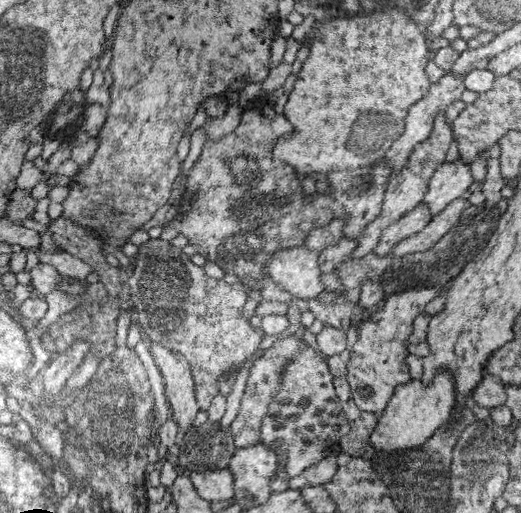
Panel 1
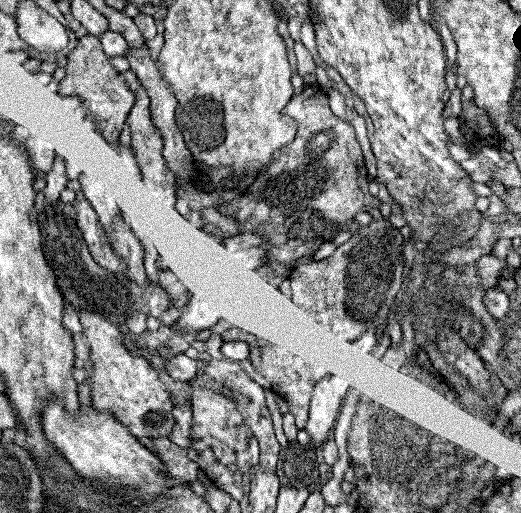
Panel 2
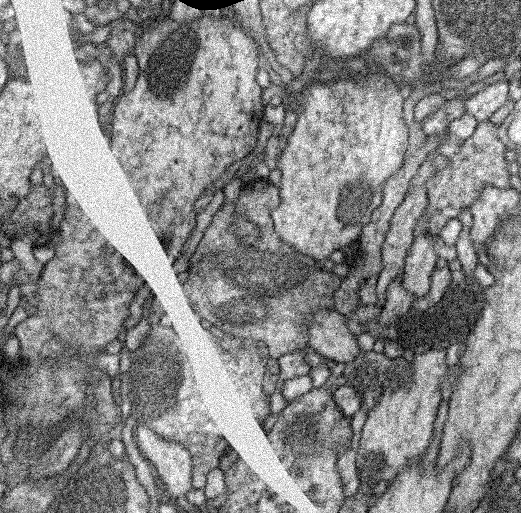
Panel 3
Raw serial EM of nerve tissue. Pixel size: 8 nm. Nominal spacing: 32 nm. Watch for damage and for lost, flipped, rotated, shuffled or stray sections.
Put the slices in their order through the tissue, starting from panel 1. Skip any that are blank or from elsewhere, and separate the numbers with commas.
1, 2, 3

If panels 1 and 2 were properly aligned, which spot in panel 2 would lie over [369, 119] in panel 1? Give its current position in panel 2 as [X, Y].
[209, 105]

